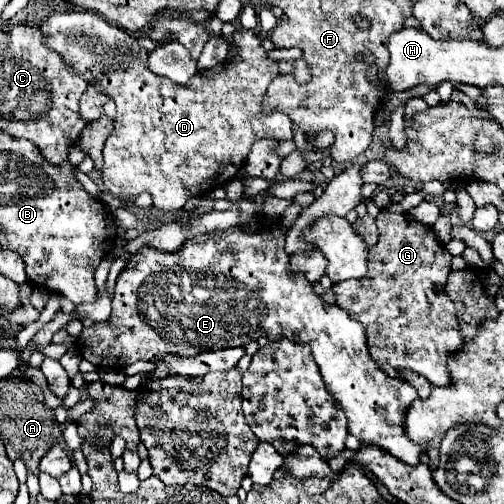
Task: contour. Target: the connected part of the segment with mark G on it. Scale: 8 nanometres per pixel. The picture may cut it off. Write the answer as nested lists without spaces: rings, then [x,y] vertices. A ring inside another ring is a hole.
[[[380,212],[378,214],[378,242],[370,250],[370,276],[366,280],[346,280],[342,284],[334,284],[336,304],[350,312],[350,316],[364,324],[366,344],[370,356],[376,364],[390,364],[392,368],[410,368],[420,376],[428,378],[438,388],[452,386],[452,378],[448,372],[448,358],[458,354],[466,340],[460,334],[456,304],[450,300],[446,292],[446,280],[452,272],[450,268],[450,252],[436,240],[432,226],[412,220],[408,214],[396,212]]]

